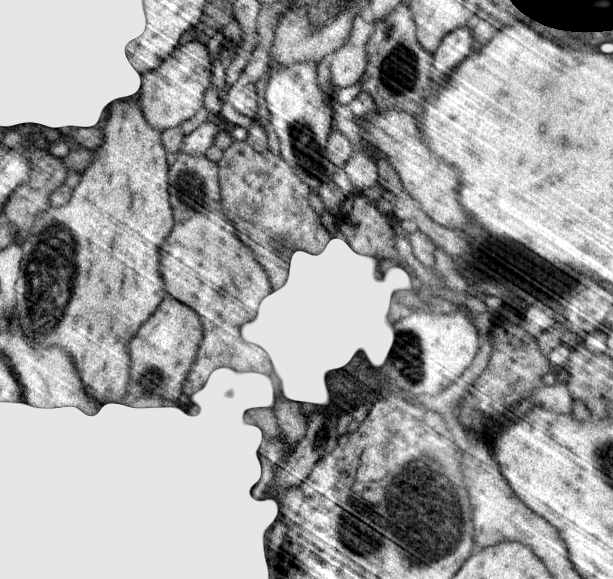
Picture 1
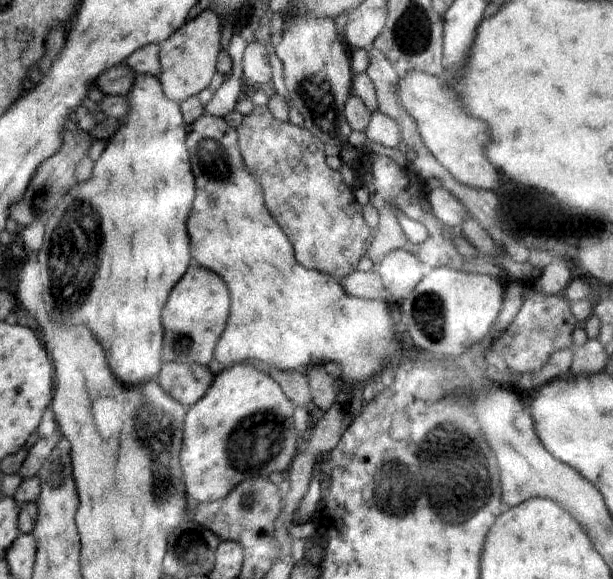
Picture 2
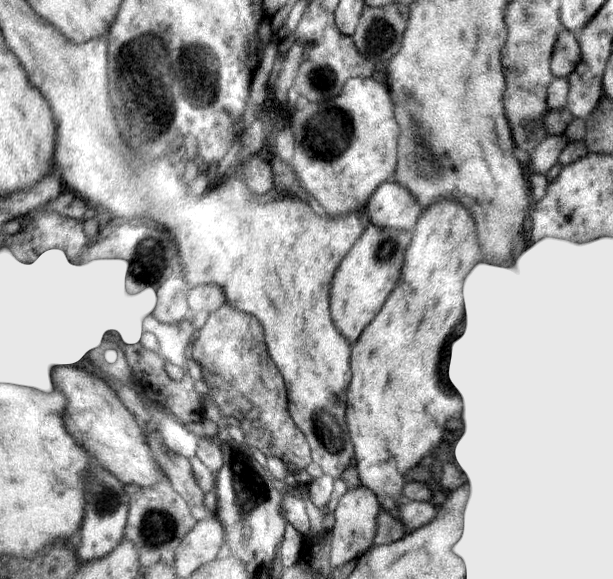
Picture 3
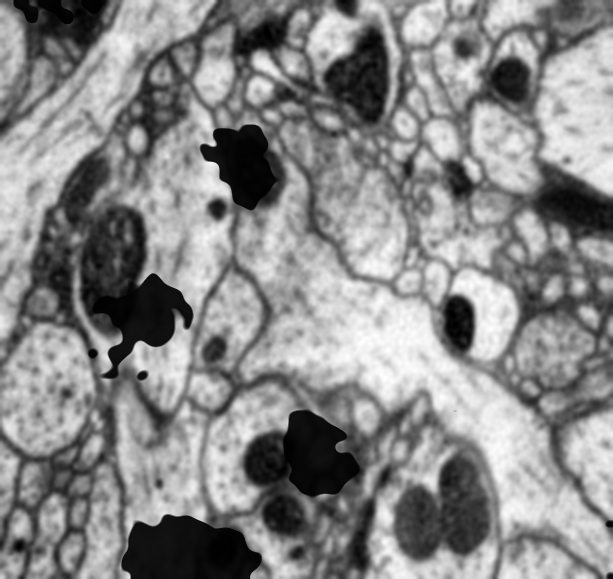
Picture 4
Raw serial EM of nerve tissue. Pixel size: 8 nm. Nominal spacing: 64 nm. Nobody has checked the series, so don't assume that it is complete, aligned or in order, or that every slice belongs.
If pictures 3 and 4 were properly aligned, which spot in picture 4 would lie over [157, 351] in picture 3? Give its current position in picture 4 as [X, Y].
[442, 225]

